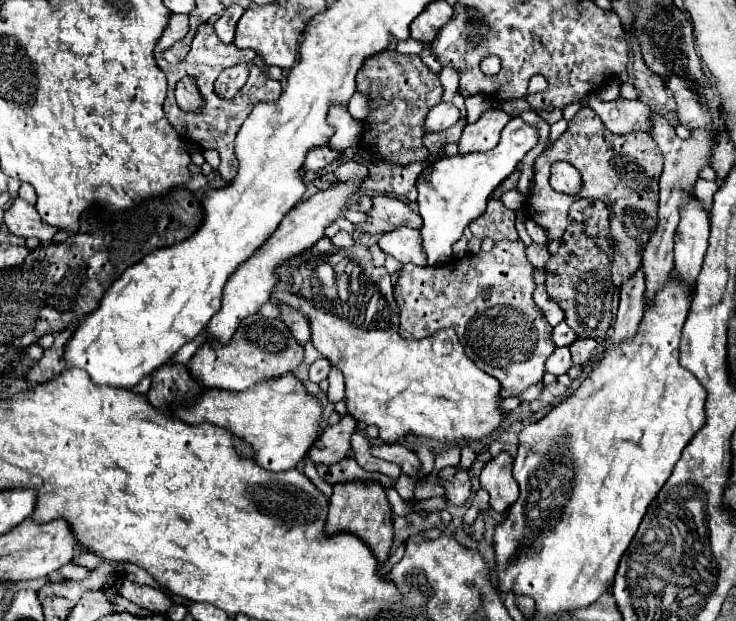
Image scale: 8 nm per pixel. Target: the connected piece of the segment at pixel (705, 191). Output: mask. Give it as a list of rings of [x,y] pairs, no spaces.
[[[698,178],[698,182],[694,184],[694,196],[704,204],[706,212],[710,212],[712,208],[712,196],[716,194],[716,190],[718,190],[718,182]]]

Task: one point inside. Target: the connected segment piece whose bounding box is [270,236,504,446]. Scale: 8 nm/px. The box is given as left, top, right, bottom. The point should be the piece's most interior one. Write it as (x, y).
(430, 387)

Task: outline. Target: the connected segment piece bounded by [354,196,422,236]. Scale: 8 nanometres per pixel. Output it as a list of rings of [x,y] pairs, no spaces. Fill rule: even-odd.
[[[374,196],[372,208],[368,210],[368,220],[354,224],[354,232],[362,234],[382,234],[400,226],[418,228],[422,226],[422,218],[404,202],[388,196]]]

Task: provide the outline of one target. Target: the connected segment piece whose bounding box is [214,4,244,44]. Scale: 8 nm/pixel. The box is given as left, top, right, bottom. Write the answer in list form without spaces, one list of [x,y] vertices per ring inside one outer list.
[[[232,4],[230,8],[224,10],[224,14],[218,18],[218,22],[214,24],[216,34],[222,42],[230,44],[234,40],[234,32],[236,32],[236,22],[240,20],[240,16],[244,14],[244,8],[238,4]]]

